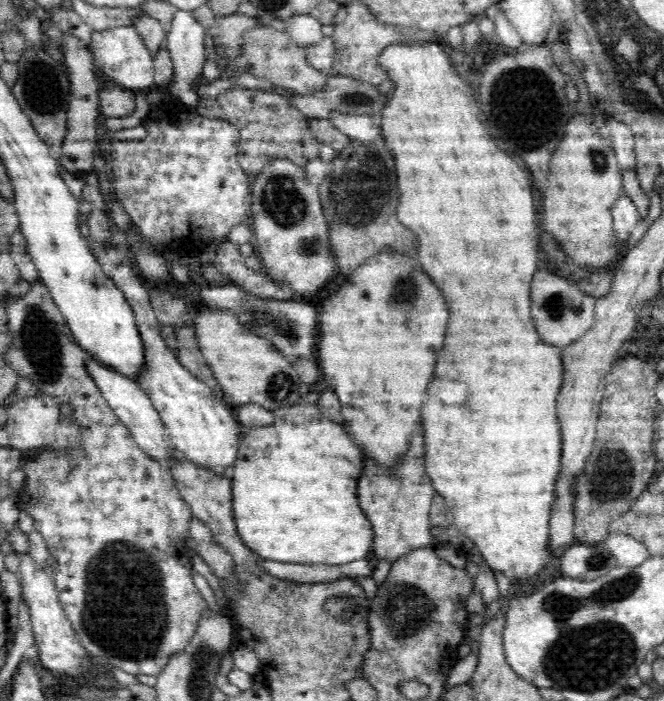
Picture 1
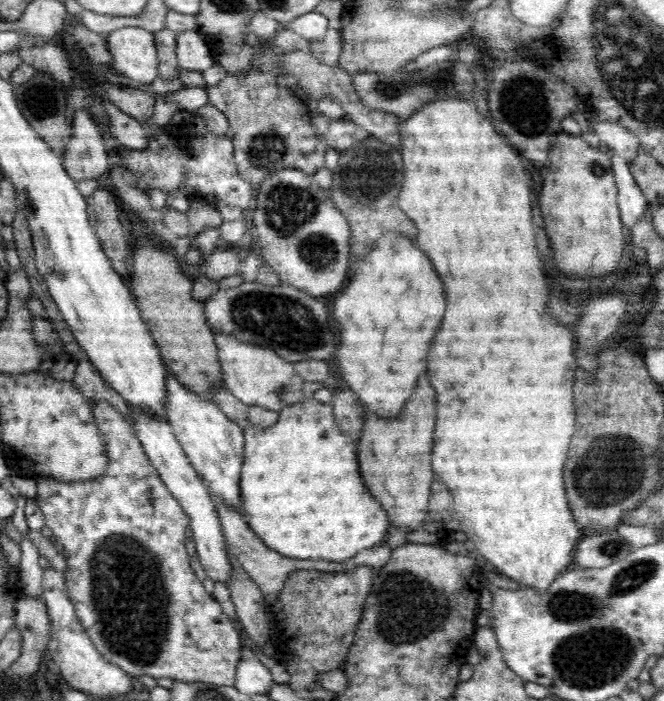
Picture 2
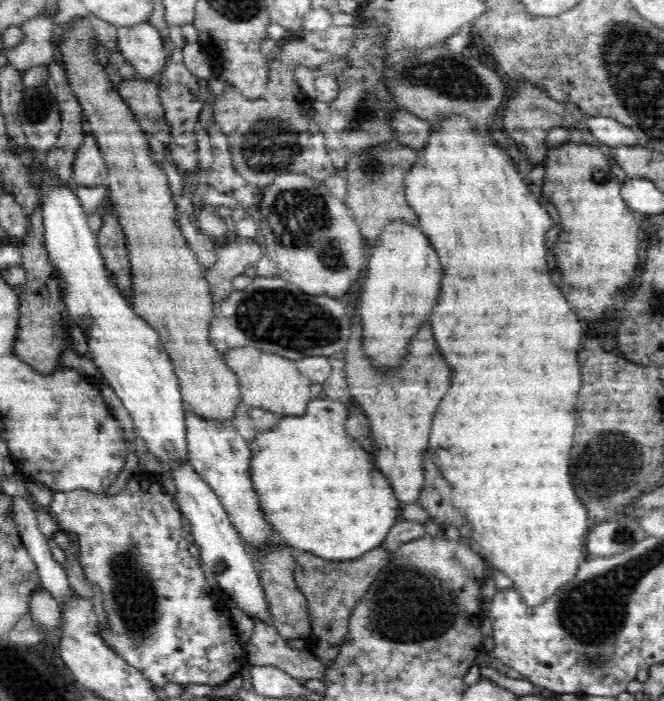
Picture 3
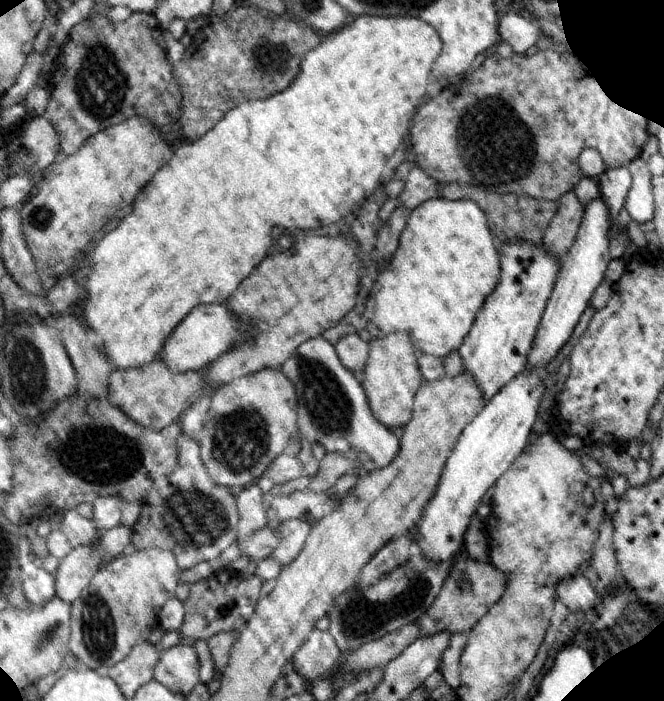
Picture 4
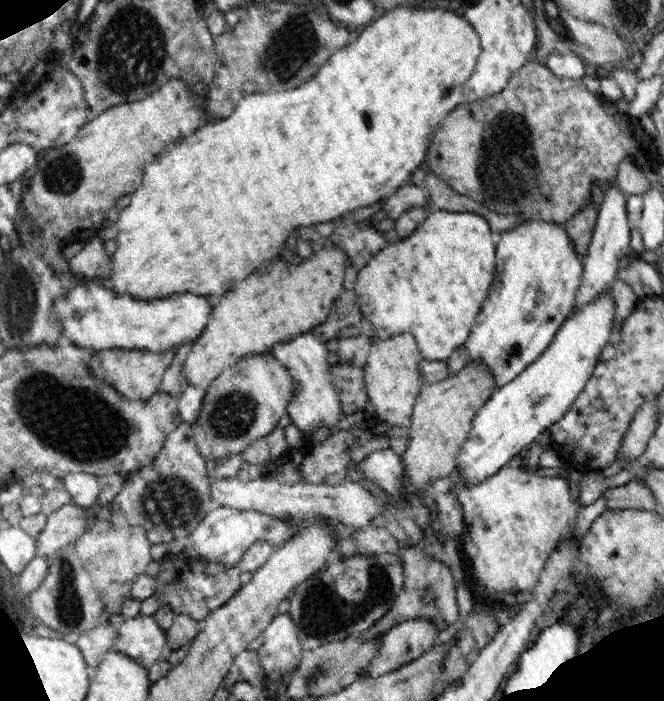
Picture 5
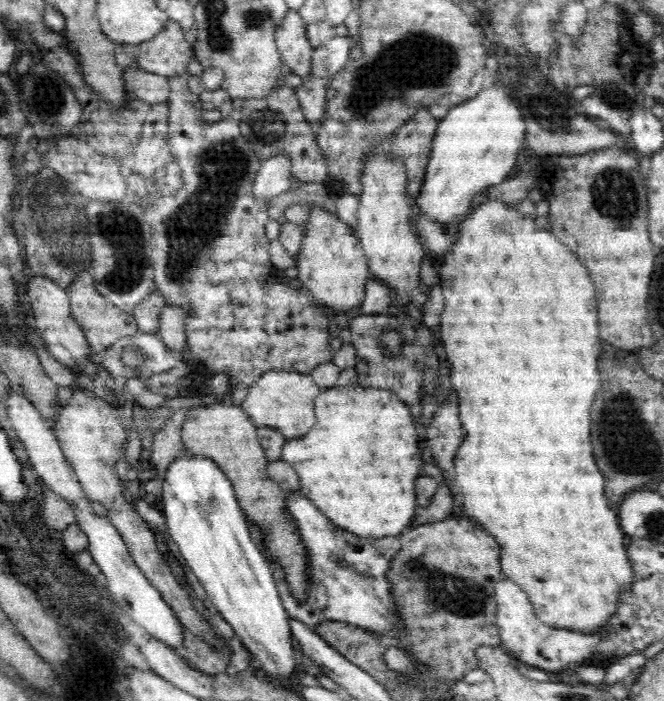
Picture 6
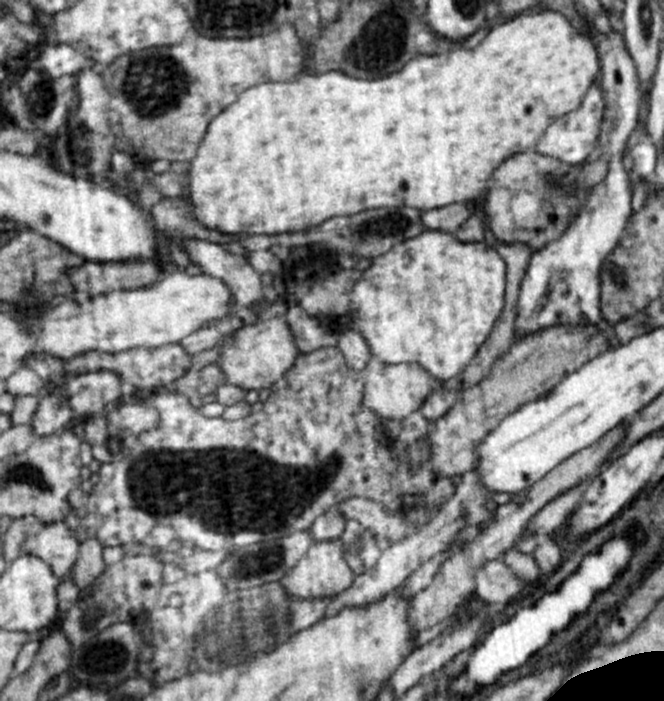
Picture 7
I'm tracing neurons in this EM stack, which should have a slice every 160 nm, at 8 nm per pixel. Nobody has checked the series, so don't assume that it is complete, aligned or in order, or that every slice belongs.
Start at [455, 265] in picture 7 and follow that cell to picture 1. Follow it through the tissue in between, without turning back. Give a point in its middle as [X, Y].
[295, 484]

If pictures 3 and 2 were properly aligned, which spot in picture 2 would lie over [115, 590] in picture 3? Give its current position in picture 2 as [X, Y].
[115, 590]

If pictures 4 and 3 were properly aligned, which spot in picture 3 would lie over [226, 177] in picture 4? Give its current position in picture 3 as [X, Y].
[535, 358]

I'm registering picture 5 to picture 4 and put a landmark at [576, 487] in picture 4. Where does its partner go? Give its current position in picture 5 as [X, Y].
[557, 516]

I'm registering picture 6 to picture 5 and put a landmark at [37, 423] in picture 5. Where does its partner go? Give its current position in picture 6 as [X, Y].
[399, 54]

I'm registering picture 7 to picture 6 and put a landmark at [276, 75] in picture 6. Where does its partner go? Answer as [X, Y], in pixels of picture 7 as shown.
[65, 438]

